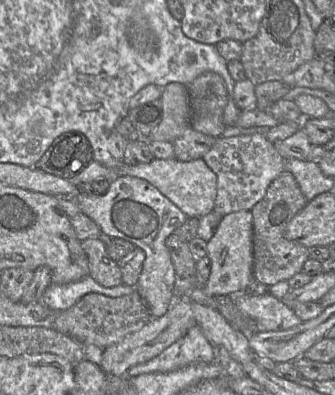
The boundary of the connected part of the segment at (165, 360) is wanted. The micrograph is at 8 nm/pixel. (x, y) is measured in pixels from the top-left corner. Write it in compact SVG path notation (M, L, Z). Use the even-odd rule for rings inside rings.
M195 325L185 336L167 347L153 359L132 366L128 369L127 377L136 377L140 374L171 372L194 363L213 363L214 349Z

